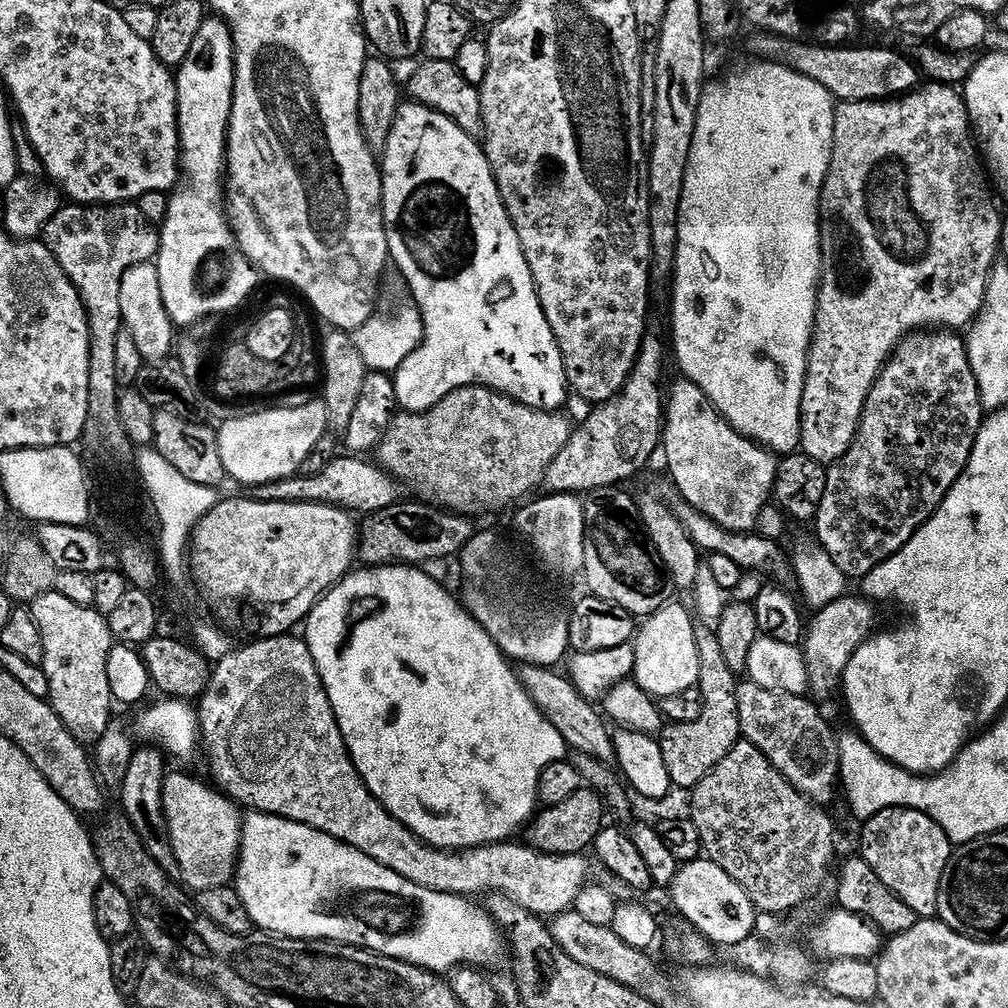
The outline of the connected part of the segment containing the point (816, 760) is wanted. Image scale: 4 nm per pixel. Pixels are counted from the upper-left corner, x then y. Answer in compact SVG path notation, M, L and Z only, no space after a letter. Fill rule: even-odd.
M751 682L743 683L737 686L734 695L734 716L740 722L748 720L748 724L739 725L739 735L762 750L768 761L805 796L828 806L832 800L831 790L819 788L816 784L826 783L828 775L831 772L833 775L834 757L838 752L837 733L832 733L831 726L824 721L823 714L811 704L813 701L807 695L791 696L785 692L766 690ZM820 739L824 741L816 745L816 740Z

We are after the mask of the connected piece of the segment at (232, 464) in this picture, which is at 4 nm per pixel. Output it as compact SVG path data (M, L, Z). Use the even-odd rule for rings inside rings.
M316 398L297 408L268 408L265 412L236 416L219 425L216 437L227 479L259 486L297 475L315 448L325 443L329 432L327 406L323 399Z

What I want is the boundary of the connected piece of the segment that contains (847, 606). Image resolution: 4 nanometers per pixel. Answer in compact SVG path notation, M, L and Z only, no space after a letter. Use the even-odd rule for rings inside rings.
M849 594L838 602L830 602L830 606L819 609L813 616L816 617L811 618L802 641L804 662L808 667L811 695L828 696L841 683L850 658L873 635L876 612L866 601Z

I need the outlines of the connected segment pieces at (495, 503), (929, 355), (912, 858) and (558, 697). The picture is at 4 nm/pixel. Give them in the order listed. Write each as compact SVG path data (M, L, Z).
M461 386L455 392L449 394L446 399L439 400L435 408L432 408L428 412L404 412L403 414L397 415L393 419L392 424L389 425L387 432L383 436L383 440L379 444L378 454L380 454L380 460L378 459L378 464L384 471L396 477L397 480L403 482L405 485L417 484L426 495L433 496L433 498L428 498L435 501L439 507L457 514L475 517L477 515L476 512L482 511L483 508L498 508L510 500L518 499L519 496L525 495L524 497L527 497L529 495L527 492L532 487L536 488L541 483L547 472L547 468L554 462L554 458L562 453L562 448L566 446L574 429L573 422L571 423L566 417L560 415L564 414L561 414L559 411L544 412L541 408L531 408L525 404L519 404L511 396L505 396L503 392L495 392L493 388Z
M940 330L935 334L912 334L907 340L900 341L899 348L892 353L888 363L880 371L880 377L872 383L868 401L864 404L864 415L860 417L860 428L856 432L850 450L842 459L837 460L827 469L826 494L822 494L822 506L814 521L814 527L816 527L814 536L824 547L826 554L830 554L830 558L834 558L838 570L842 570L842 574L846 577L868 576L872 571L875 573L882 561L889 560L894 553L902 550L902 546L906 546L906 542L910 542L912 535L936 513L936 508L944 501L946 494L954 486L954 482L958 482L965 466L968 465L968 460L974 455L975 448L972 447L976 444L976 435L980 432L980 424L982 428L985 423L986 409L980 403L980 387L968 361L968 349L965 341L961 337L959 340L956 336L959 335Z
M887 808L863 821L862 828L864 833L860 836L858 852L870 870L874 870L906 906L915 910L917 917L935 917L942 903L940 883L954 851L942 826L925 812L913 808Z
M524 662L519 665L520 684L530 694L538 710L548 719L550 726L562 734L573 753L592 755L606 765L616 764L616 745L613 737L608 736L608 728L601 709L593 701L581 695L567 675L559 676L554 669L544 664Z

